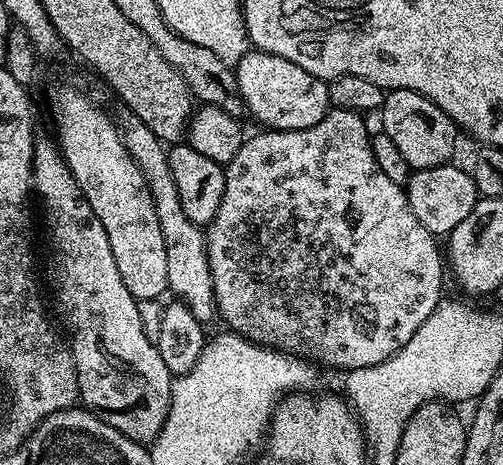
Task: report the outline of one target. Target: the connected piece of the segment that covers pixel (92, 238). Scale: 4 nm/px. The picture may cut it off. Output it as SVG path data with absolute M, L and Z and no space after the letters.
M35 140L32 175L33 192L42 196L50 241L58 252L58 262L54 265L54 297L66 324L65 332L76 367L81 404L104 423L116 427L116 431L128 435L128 439L152 443L158 438L168 415L172 375L168 367L164 367L164 359L160 359L157 344L145 333L140 312L137 311L138 300L131 295L128 287L124 287L124 279L120 279L120 270L116 268L116 259L108 243L108 231L104 231L104 223L100 223L96 211L92 211L92 203L88 203L84 191L80 191L80 183L76 183L68 163L62 157L57 140Z

